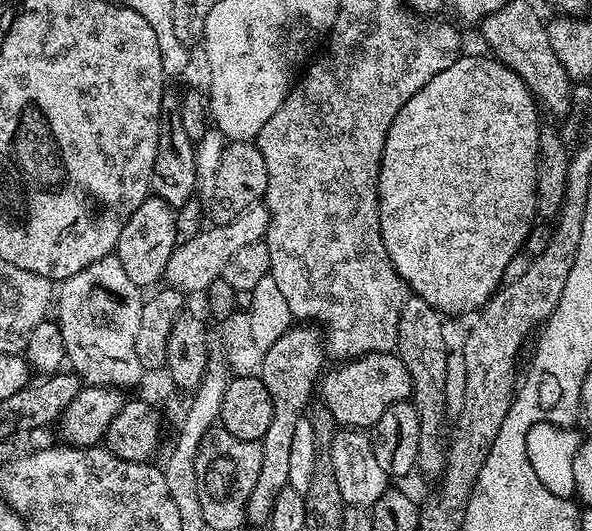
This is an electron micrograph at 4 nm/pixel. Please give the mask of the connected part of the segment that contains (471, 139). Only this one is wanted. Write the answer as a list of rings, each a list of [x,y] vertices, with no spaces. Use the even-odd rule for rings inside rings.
[[[459,55],[448,70],[440,70],[432,82],[428,82],[396,114],[392,126],[388,130],[388,138],[384,142],[382,161],[378,171],[378,217],[380,218],[380,234],[384,238],[384,250],[388,250],[388,258],[396,270],[396,274],[406,283],[413,295],[424,298],[428,306],[450,316],[462,316],[465,312],[477,313],[490,301],[490,297],[503,287],[505,266],[514,255],[523,251],[523,244],[536,223],[538,207],[536,206],[536,162],[538,161],[538,120],[539,105],[523,80],[507,68],[501,60],[486,56]]]

